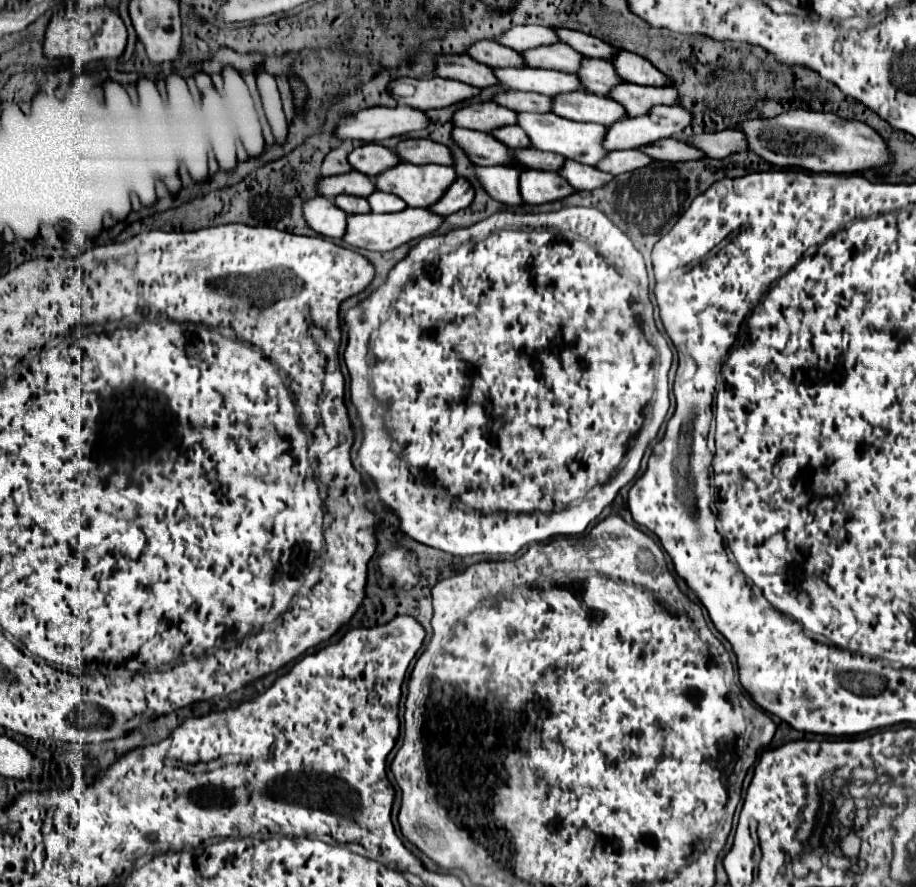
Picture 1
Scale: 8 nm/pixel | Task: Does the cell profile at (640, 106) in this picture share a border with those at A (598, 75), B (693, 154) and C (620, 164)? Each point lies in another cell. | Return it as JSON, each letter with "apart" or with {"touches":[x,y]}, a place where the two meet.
{"A":{"touches":[616,86]},"B":"apart","C":"apart"}

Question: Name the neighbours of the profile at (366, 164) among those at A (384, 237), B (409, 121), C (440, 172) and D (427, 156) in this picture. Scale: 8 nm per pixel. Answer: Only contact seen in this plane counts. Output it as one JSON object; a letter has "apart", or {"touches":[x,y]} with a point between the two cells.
{"A":"apart","B":{"touches":[372,141]},"C":{"touches":[386,170]},"D":{"touches":[398,155]}}

